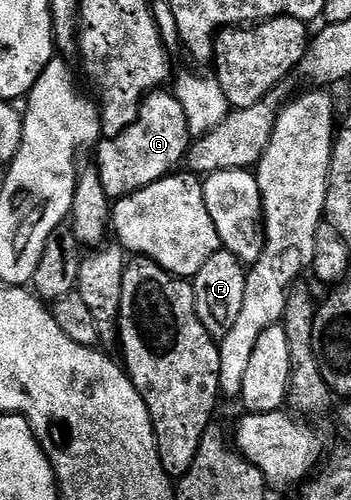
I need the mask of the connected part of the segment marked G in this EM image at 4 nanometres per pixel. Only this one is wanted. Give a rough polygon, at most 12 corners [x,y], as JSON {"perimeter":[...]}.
{"perimeter":[[178,98],[143,99],[133,126],[100,139],[105,194],[128,196],[184,163]]}

